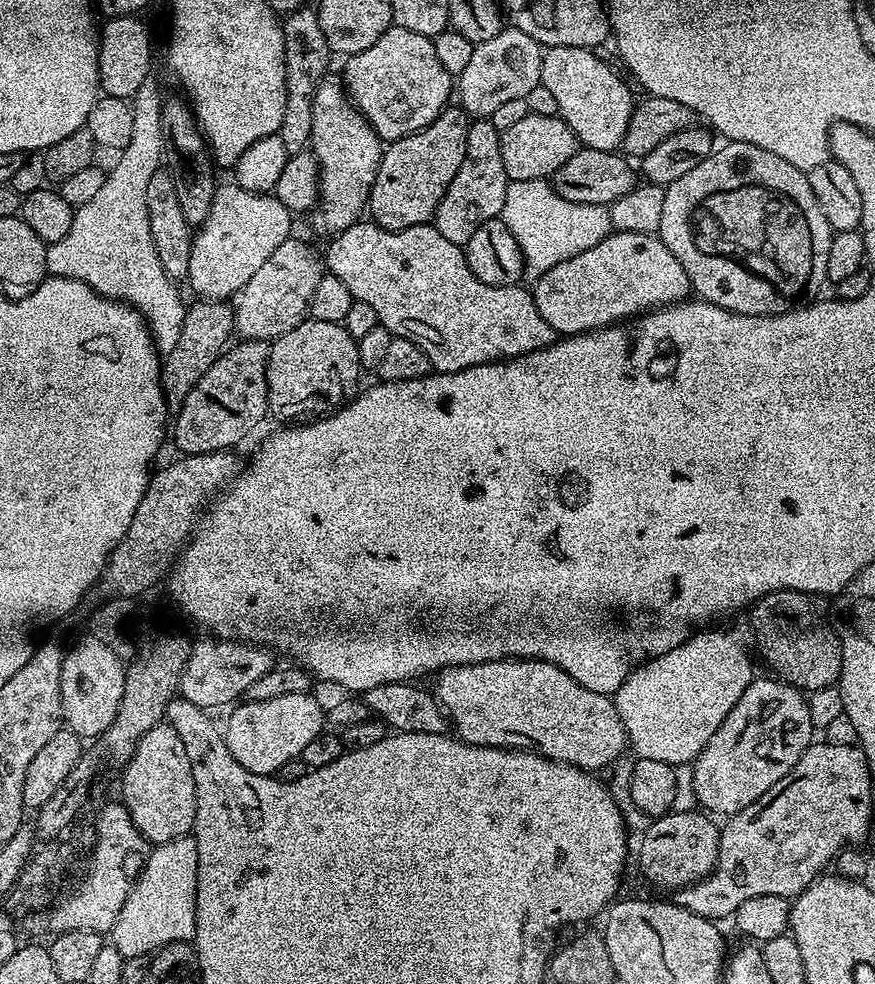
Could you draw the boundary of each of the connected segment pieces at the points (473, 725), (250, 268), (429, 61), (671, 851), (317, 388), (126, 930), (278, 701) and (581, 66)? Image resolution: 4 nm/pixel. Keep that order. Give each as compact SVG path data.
M517 658L441 668L434 680L436 700L454 725L455 735L467 744L536 752L590 773L615 765L626 752L624 743L630 734L622 726L615 699L586 690L545 660Z
M228 182L225 188L224 185L217 187L210 206L210 214L206 222L195 229L192 237L187 287L192 287L200 300L228 300L235 297L257 273L262 262L293 235L292 220L294 220L293 213L288 212L286 206L282 206L282 202L278 202L274 194L242 190L234 182Z
M395 26L388 28L374 46L366 46L358 54L347 57L344 63L342 83L348 93L348 99L356 105L357 110L372 123L372 128L381 141L391 142L408 136L411 132L421 132L438 118L438 114L449 103L448 95L454 92L454 77L438 62L434 54L432 40L422 34L414 34L405 28Z
M673 810L664 816L655 817L643 829L640 840L640 868L652 884L660 888L679 890L688 888L700 880L706 880L716 869L720 828L711 815L703 811L680 812Z
M311 318L301 320L273 339L266 366L269 413L281 416L284 422L307 422L347 404L361 387L362 369L356 341L343 324Z
M195 835L157 844L147 853L136 883L118 914L110 933L111 944L123 956L145 956L167 944L183 944L196 934L198 846Z
M312 692L282 694L282 698L266 698L266 702L240 702L231 709L228 725L223 725L222 735L234 762L246 766L254 774L276 776L280 766L291 759L300 759L314 738L326 728L326 712L315 700Z
M558 46L548 48L542 62L542 74L540 83L550 90L551 96L558 102L558 115L566 121L570 130L574 130L577 141L585 148L594 150L606 150L615 152L624 143L626 126L630 126L630 118L634 107L632 92L624 85L624 80L604 60L596 57L597 53L591 48L579 48L578 46Z

